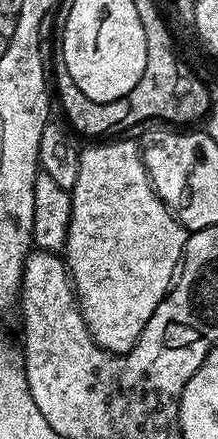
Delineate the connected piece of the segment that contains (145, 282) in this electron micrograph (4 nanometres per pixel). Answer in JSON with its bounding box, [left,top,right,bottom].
[64,167,188,355]

